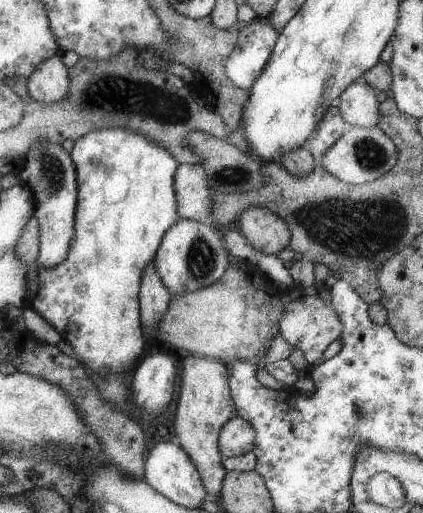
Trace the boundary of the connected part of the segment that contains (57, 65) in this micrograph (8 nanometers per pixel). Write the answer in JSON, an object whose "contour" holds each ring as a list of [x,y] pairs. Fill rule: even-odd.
{"contour":[[[55,54],[41,62],[26,78],[26,89],[33,100],[49,105],[64,99],[68,94],[70,76],[68,68],[61,61],[61,54]]]}

